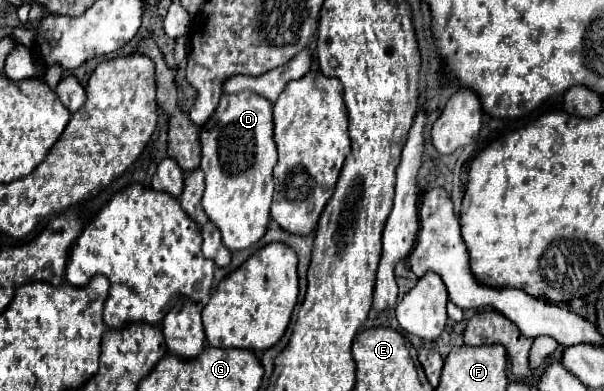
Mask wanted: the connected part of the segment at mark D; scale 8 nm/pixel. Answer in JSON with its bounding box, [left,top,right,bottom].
[201,91,277,251]

